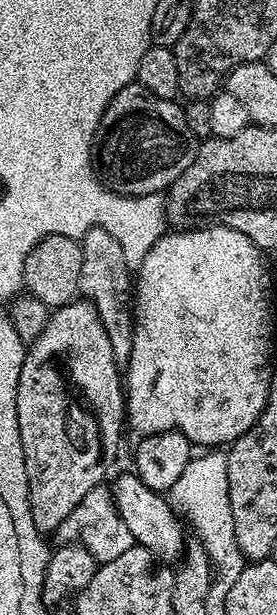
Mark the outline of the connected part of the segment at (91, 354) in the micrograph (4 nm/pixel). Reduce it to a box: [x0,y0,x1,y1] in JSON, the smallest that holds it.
[17,301,125,533]

